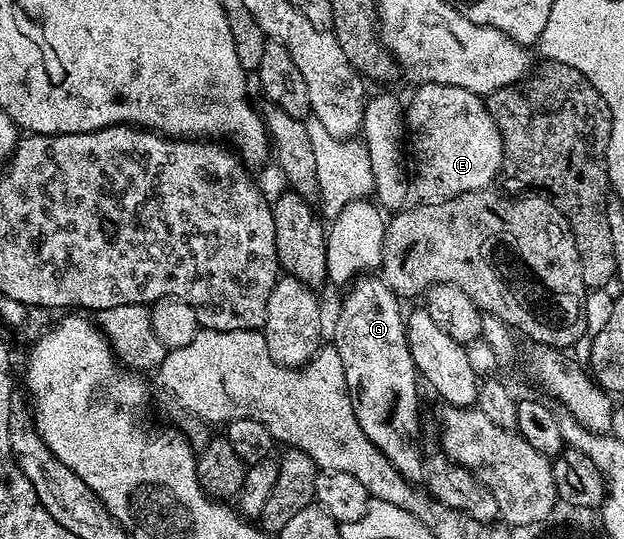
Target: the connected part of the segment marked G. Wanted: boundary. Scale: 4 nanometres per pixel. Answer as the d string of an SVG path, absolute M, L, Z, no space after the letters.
M371 273L360 274L358 278L346 288L346 291L347 296L344 297L343 304L339 307L339 316L335 319L335 339L333 339L333 345L337 349L338 355L341 357L341 365L345 369L345 385L347 386L349 397L351 398L353 413L357 417L357 425L361 425L365 437L369 437L369 441L373 441L375 448L394 465L396 471L398 471L404 479L408 481L416 481L415 479L422 480L425 475L425 455L423 459L422 453L419 452L419 387L415 384L417 372L415 370L415 362L411 356L411 350L409 349L409 341L407 340L405 311L399 308L399 303L401 303L400 296L394 295L387 287L387 284L383 282L382 278L376 277Z

